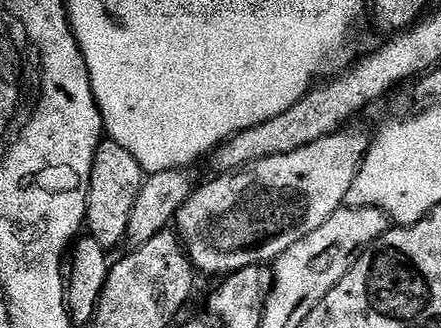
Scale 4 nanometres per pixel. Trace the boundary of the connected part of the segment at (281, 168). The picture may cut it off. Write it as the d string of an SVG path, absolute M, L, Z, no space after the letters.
M345 133L328 134L323 140L315 140L315 144L307 144L307 148L299 148L299 152L287 152L283 156L267 156L267 160L255 160L255 164L247 164L242 170L234 170L231 174L217 174L213 176L210 182L205 182L202 186L200 183L194 189L193 195L183 204L183 208L178 212L175 219L176 233L180 237L186 254L189 255L189 261L192 262L194 271L201 273L202 270L205 274L228 276L248 266L272 263L283 252L287 252L287 248L291 248L291 244L295 244L301 238L311 236L311 232L315 232L315 228L319 228L319 224L323 224L335 211L346 205L351 184L357 173L361 171L361 161L369 150L370 139L364 138L361 134Z

